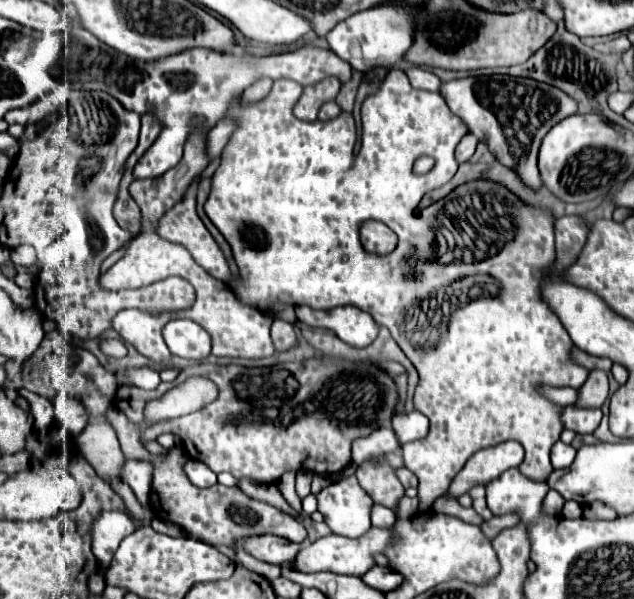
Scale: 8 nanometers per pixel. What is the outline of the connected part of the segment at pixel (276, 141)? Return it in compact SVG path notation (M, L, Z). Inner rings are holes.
M400 69L388 71L388 75L386 75L384 83L378 87L378 91L374 95L366 97L366 101L362 103L360 149L358 149L358 131L356 131L356 125L354 125L354 119L346 111L342 113L342 117L336 117L334 121L324 121L324 123L322 121L308 123L308 121L296 119L292 115L292 107L296 105L300 95L302 95L302 87L298 83L282 79L282 81L274 81L274 87L264 101L254 103L254 105L240 105L240 99L234 99L230 109L228 109L226 117L238 119L240 127L234 131L234 135L230 137L228 145L222 151L222 163L214 173L212 191L210 191L210 197L204 205L204 211L210 217L210 221L216 225L216 229L224 235L228 245L232 247L232 255L234 255L236 265L238 265L238 275L234 275L232 281L228 283L232 293L242 303L246 303L254 309L260 309L264 313L268 313L274 303L308 305L312 309L334 309L334 307L340 307L340 305L354 305L354 307L370 313L372 319L378 325L390 329L394 341L400 345L400 349L412 361L412 365L416 367L416 371L420 375L418 387L414 391L414 409L430 419L428 437L422 437L418 441L410 441L402 447L406 467L420 481L418 499L420 499L422 511L428 511L432 507L432 503L448 491L454 475L464 467L464 463L476 451L480 451L482 447L492 447L492 445L504 443L508 439L514 439L514 441L522 443L522 447L526 449L526 457L522 461L520 473L524 473L532 481L546 481L548 475L554 469L552 463L550 463L550 449L560 439L560 433L564 431L564 425L562 425L562 407L552 407L552 401L548 397L544 397L542 393L538 393L538 387L540 385L582 387L586 377L588 377L588 369L584 369L580 365L574 365L570 361L572 341L570 341L566 329L556 319L556 315L550 313L548 305L544 301L540 301L540 279L544 277L544 271L548 271L550 265L554 263L554 219L550 217L548 211L538 211L538 209L532 209L532 207L520 203L508 189L502 189L502 185L494 185L494 183L482 181L482 179L460 185L446 199L442 199L442 201L430 205L428 209L420 211L418 205L424 197L424 193L430 193L430 191L446 185L454 177L456 169L458 169L458 163L454 159L454 149L460 143L460 139L468 133L468 127L448 109L448 105L446 105L446 101L440 93L414 89L410 85L406 73L400 71ZM422 155L434 157L436 167L434 167L434 171L430 171L426 175L418 175L418 178L415 178L413 165L416 159ZM368 219L380 219L382 223L386 223L398 235L398 239L400 239L398 247L390 255L380 257L380 255L366 253L362 249L358 229L360 229L360 223L364 223ZM478 275L480 277L490 275L492 279L476 281ZM422 299L428 299L428 307L422 307Z

